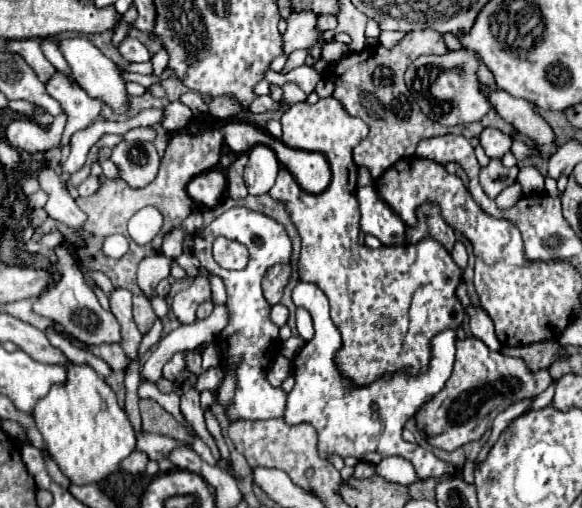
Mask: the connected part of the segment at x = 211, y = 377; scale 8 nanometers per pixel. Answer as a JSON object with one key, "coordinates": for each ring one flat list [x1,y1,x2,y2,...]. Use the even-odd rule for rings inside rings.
{"coordinates":[[220,366,218,368,210,368,208,372,198,376,196,390,212,390,212,392,216,392,220,380,222,380,222,368]]}

